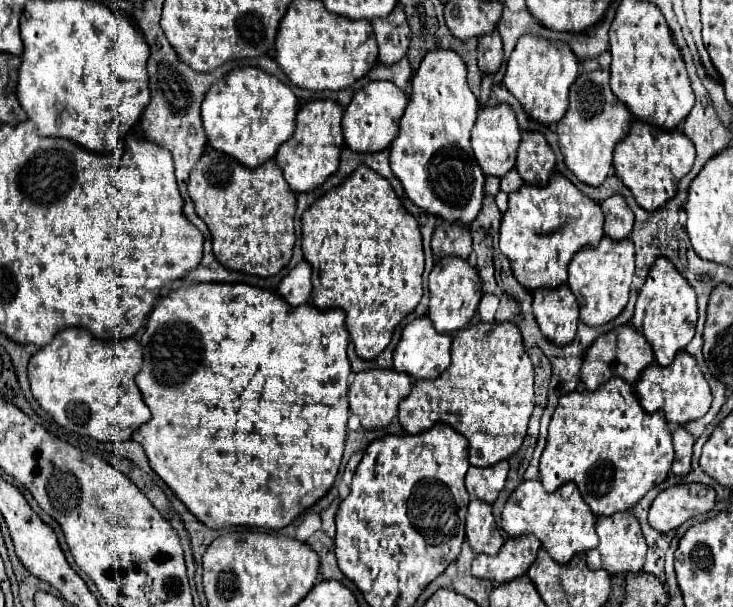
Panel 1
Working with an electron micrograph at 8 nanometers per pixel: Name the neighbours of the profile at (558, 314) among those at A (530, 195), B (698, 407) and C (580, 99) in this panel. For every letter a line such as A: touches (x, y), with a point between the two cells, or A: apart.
A: touches (550, 286)
B: apart
C: apart

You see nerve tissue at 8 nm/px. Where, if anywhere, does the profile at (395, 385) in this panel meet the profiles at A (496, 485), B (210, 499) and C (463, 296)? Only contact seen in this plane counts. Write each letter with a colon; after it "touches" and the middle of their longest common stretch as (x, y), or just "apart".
A: apart
B: touches (348, 387)
C: apart

